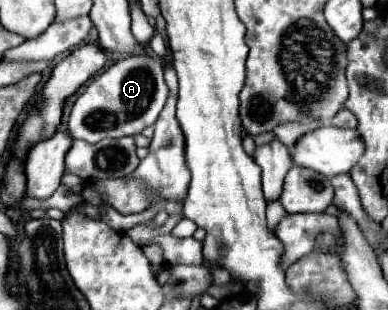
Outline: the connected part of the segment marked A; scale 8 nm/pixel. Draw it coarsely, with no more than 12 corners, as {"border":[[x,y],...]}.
{"border":[[157,55],[123,57],[77,97],[75,139],[155,125],[169,89]]}

